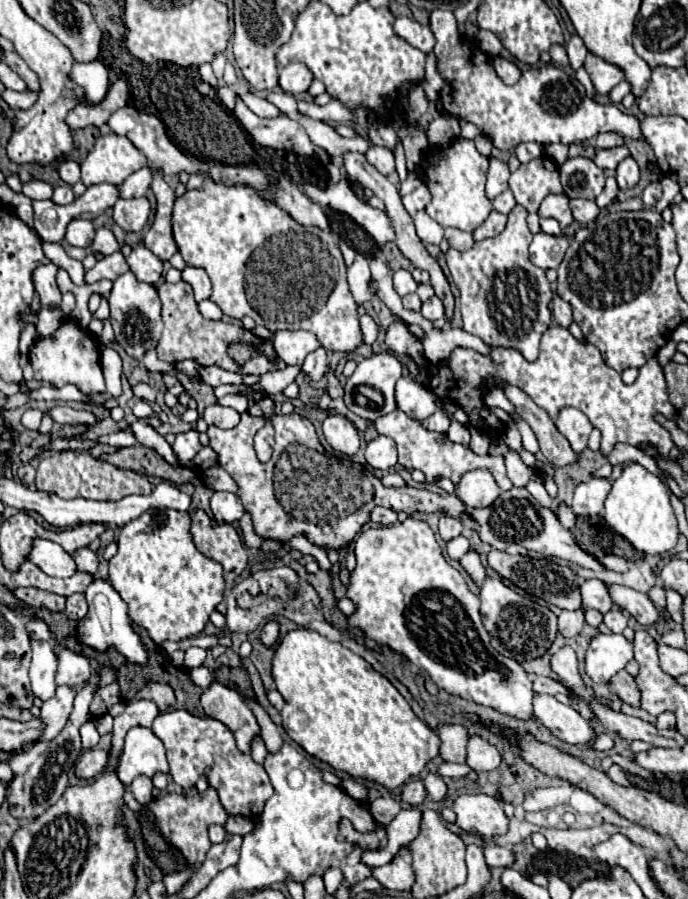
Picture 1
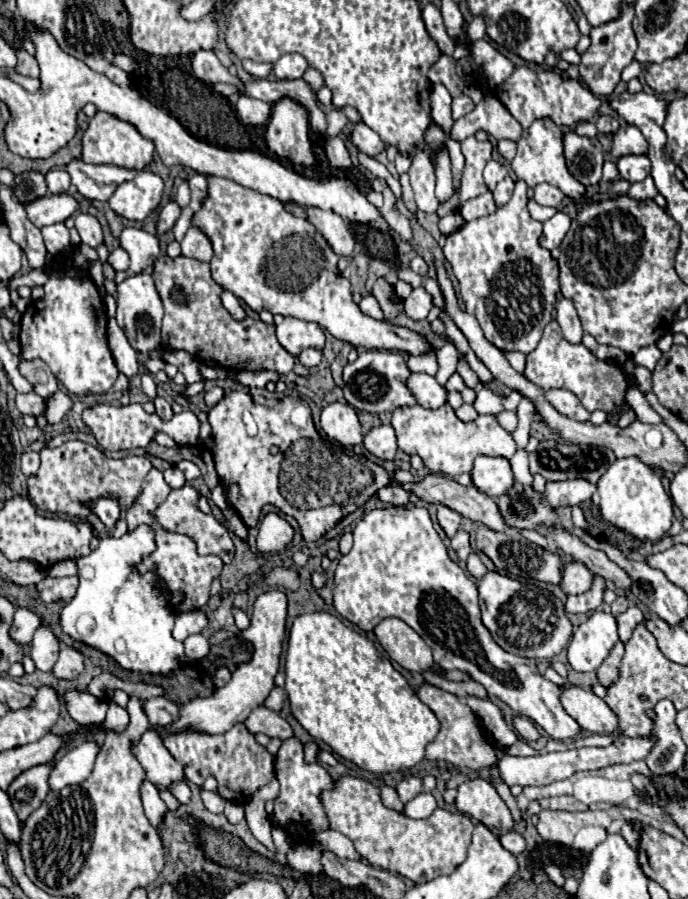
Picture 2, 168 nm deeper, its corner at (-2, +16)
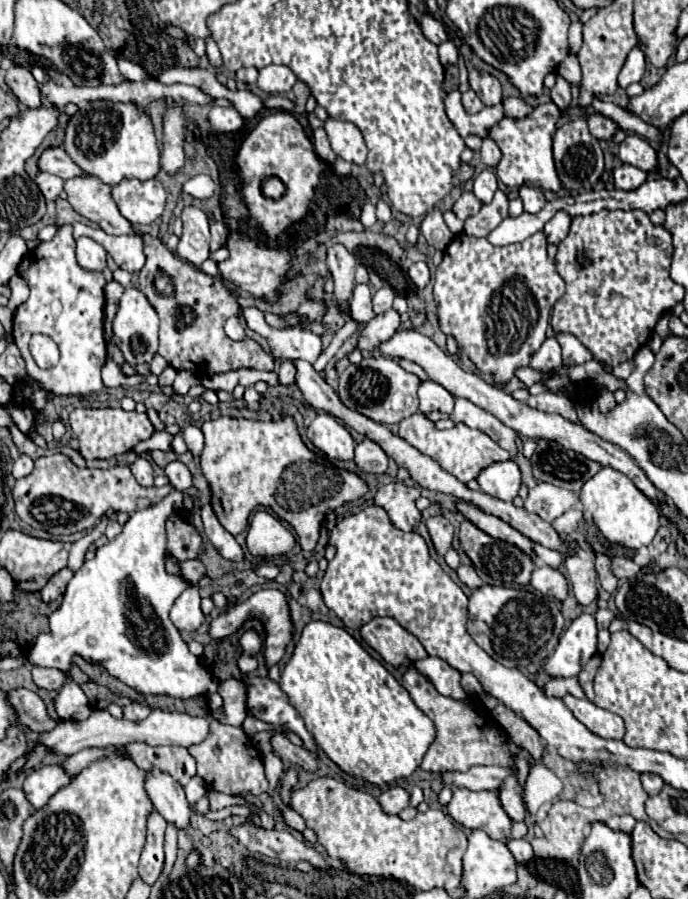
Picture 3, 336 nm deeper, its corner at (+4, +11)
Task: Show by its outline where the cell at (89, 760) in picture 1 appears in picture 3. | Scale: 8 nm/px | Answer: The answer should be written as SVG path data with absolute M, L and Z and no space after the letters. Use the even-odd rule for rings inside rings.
M48 765L30 771L22 785L22 791L26 793L26 799L34 809L42 809L48 803L48 799L68 783L70 777L64 773L60 765Z

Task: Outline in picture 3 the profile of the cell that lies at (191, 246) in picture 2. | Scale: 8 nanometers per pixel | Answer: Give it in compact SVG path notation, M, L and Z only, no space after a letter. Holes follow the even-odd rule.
M184 207L180 211L180 219L184 223L184 233L176 247L176 255L194 265L202 265L210 255L210 223L202 209Z

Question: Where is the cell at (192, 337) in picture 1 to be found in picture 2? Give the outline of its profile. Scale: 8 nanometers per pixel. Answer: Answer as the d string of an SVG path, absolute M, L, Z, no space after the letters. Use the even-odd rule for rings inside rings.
M160 256L154 262L154 282L158 288L158 294L164 302L164 320L162 320L162 344L172 350L186 350L200 362L218 362L222 368L240 372L240 370L276 370L278 374L288 374L294 368L296 358L282 348L282 344L276 340L276 328L274 324L266 322L250 322L250 318L236 320L230 316L230 312L220 302L222 288L212 280L210 268L206 262L192 260L192 258L168 258Z

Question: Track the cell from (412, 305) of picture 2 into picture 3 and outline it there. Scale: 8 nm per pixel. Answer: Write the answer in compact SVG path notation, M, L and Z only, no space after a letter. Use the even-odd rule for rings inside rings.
M394 309L376 315L368 323L364 323L356 349L360 351L376 351L382 343L386 343L400 329L400 315Z

